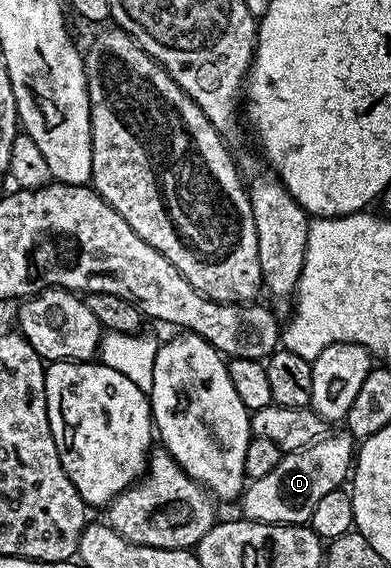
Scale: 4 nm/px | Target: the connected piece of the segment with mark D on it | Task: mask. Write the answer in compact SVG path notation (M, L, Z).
M347 430L328 434L310 447L284 454L274 472L252 480L242 492L242 516L258 523L308 524L321 497L338 490L350 476L355 459L355 440Z

